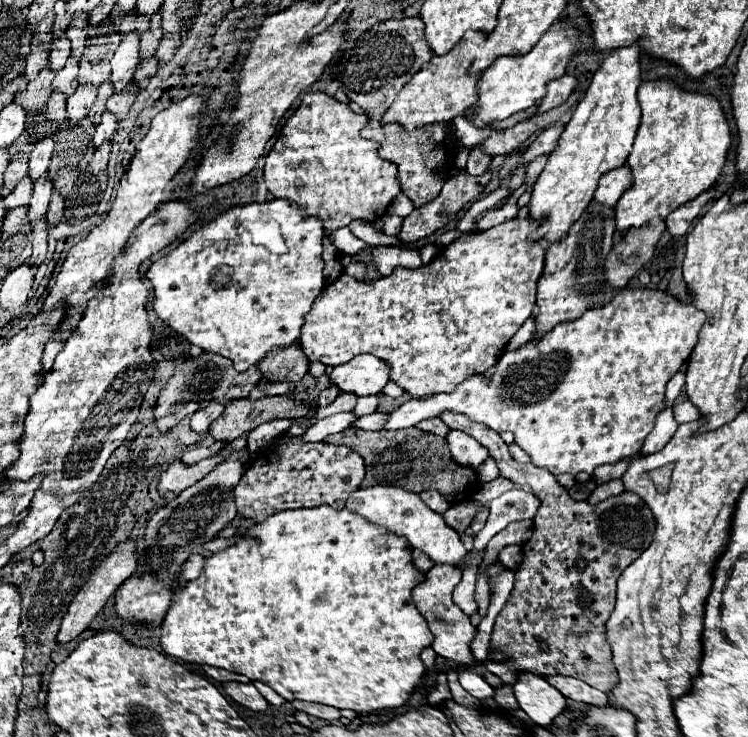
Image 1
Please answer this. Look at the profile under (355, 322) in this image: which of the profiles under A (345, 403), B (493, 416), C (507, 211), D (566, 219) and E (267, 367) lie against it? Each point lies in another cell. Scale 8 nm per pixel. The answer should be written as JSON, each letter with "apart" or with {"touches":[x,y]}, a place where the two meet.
{"A":"apart","B":{"touches":[451,390]},"C":{"touches":[494,226]},"D":{"touches":[535,230]},"E":{"touches":[303,352]}}

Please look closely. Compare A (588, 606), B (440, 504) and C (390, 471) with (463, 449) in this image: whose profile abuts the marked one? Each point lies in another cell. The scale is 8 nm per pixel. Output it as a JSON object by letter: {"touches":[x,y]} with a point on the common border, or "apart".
{"A":{"touches":[473,438]},"B":"apart","C":{"touches":[454,459]}}

